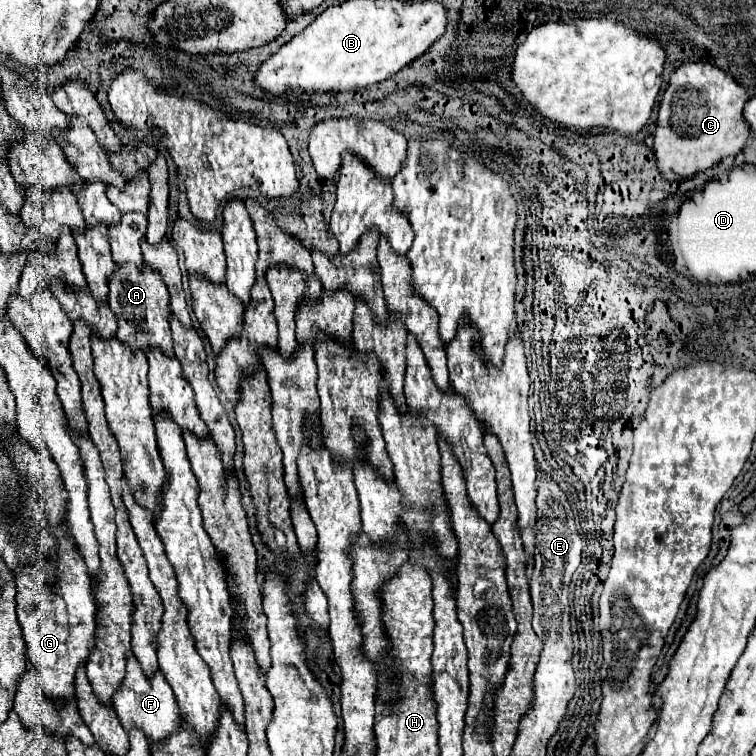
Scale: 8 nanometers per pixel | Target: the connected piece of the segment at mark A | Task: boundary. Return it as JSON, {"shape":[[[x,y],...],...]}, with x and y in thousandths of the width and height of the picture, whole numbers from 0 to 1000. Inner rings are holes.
{"shape":[[[179,351],[155,353],[144,372],[144,406],[155,419],[155,448],[165,451],[171,462],[189,467],[208,462],[216,470],[229,472],[229,451],[224,435],[224,388],[216,369],[200,353],[192,351],[187,358]]]}

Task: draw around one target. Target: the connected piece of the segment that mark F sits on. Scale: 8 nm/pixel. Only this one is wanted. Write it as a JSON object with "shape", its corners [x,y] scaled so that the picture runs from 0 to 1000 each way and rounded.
{"shape":[[[176,866],[171,869],[168,882],[171,882],[171,890],[168,890],[160,911],[149,922],[149,938],[152,938],[163,964],[171,967],[173,962],[181,962],[192,970],[197,985],[208,985],[210,980],[218,980],[221,975],[234,970],[234,962],[239,956],[237,946],[234,946],[237,938],[234,938],[234,930],[229,922],[229,911],[224,909],[224,903],[218,901],[218,896],[210,888],[205,890],[205,896],[194,896],[187,888],[187,880]]]}

